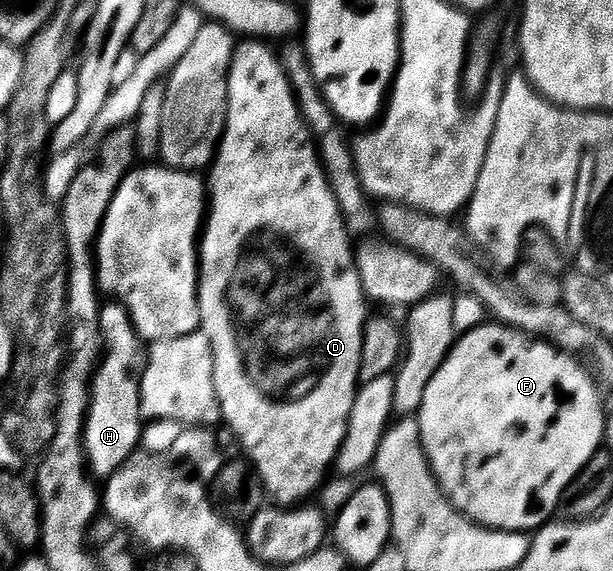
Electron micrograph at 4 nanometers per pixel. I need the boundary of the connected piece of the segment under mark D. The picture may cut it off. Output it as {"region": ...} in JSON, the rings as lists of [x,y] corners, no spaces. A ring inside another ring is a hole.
{"region":[[[244,42],[237,47],[236,53],[232,55],[232,65],[228,71],[228,117],[224,127],[224,136],[220,139],[220,147],[216,149],[216,159],[210,165],[210,171],[206,176],[206,196],[207,212],[202,235],[198,241],[198,267],[200,270],[200,289],[198,290],[198,302],[200,303],[200,323],[203,335],[206,337],[208,345],[212,347],[212,357],[214,358],[214,390],[220,403],[220,415],[223,423],[236,435],[240,441],[243,455],[250,461],[255,475],[264,483],[264,488],[273,496],[275,503],[280,506],[300,506],[305,503],[307,496],[312,496],[320,488],[320,483],[328,476],[328,468],[335,465],[336,455],[340,453],[340,447],[346,436],[348,423],[350,422],[350,410],[354,410],[354,398],[361,385],[360,383],[360,363],[362,362],[362,342],[364,341],[364,325],[370,319],[369,305],[366,303],[364,287],[360,281],[360,275],[356,269],[356,253],[354,244],[351,244],[350,233],[344,216],[340,212],[338,202],[334,198],[332,188],[328,185],[328,179],[324,177],[324,165],[320,162],[320,153],[316,146],[316,141],[308,130],[308,124],[302,118],[299,106],[296,105],[296,96],[292,92],[290,82],[286,78],[286,70],[280,64],[279,55],[275,51],[271,52],[269,45],[264,42]]]}

